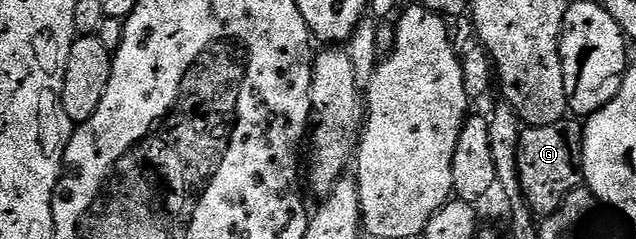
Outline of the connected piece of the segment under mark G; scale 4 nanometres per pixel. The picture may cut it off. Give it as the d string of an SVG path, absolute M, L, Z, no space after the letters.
M555 122L549 126L528 126L521 129L517 146L517 172L521 180L521 190L529 208L536 216L553 214L564 205L569 194L578 186L578 142L564 124Z

